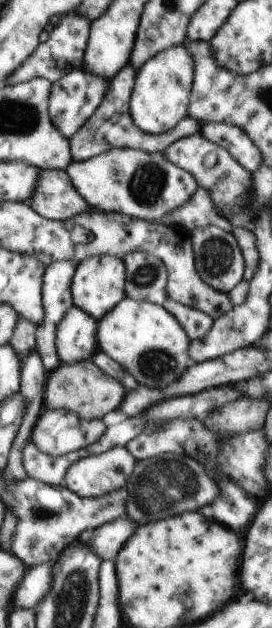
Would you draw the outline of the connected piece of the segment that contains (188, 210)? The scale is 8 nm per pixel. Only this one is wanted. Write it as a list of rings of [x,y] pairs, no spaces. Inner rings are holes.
[[[201,186],[183,206],[171,210],[169,214],[165,214],[156,222],[163,226],[182,227],[184,230],[191,230],[193,227],[218,226],[231,232],[234,227],[229,220],[222,218],[222,214],[215,210],[209,192]]]

